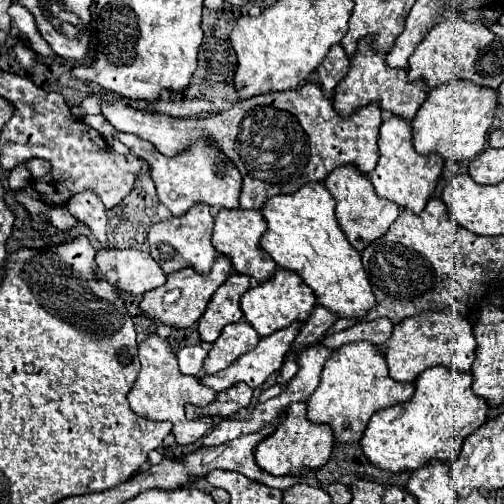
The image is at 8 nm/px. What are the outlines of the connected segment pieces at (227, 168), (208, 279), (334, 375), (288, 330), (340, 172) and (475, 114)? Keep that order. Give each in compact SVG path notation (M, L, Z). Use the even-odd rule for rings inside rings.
M86 115L84 123L96 129L98 133L110 133L114 139L122 141L126 147L130 147L134 155L138 155L150 165L158 199L170 209L172 215L184 215L194 203L208 203L212 207L220 205L226 209L238 207L238 195L242 187L240 171L236 169L236 165L232 165L232 161L228 161L228 157L224 157L224 153L216 149L216 145L192 145L188 153L178 153L176 157L164 157L156 147L144 143L140 137L116 131L114 125L110 125L102 115Z
M220 255L216 257L212 271L208 275L194 273L192 267L180 269L176 273L170 273L168 281L161 288L158 287L144 293L144 297L140 301L140 309L146 317L158 319L160 323L166 323L170 327L190 327L202 317L212 293L230 277L230 273L232 273L232 261L228 261L228 257L220 257Z
M354 341L336 349L324 369L318 389L308 397L308 419L314 423L328 423L334 429L338 443L360 441L370 417L390 405L408 401L414 395L414 383L394 381L388 373L388 363L378 345L370 341Z
M296 321L294 325L288 325L288 327L278 329L276 333L272 333L272 335L268 335L268 337L262 337L260 343L258 343L252 351L248 351L246 355L240 355L228 369L222 369L220 373L202 377L202 383L206 383L208 387L212 387L214 391L224 391L224 389L232 387L236 381L244 381L244 383L248 383L252 389L260 387L272 373L276 373L276 371L282 367L282 363L284 363L282 357L290 351L292 341L296 339L296 333L300 333L300 327L302 327L302 323Z
M340 165L336 167L326 179L324 185L328 187L328 191L332 193L332 197L336 199L336 219L340 229L346 233L350 245L356 251L364 251L366 245L370 245L374 239L382 237L388 227L396 221L400 207L392 201L382 199L380 195L376 195L376 191L372 189L372 183L368 179L366 173L360 173L360 169L356 169L354 165Z
M452 81L428 91L426 101L412 121L414 147L418 153L440 153L448 165L476 159L486 143L486 133L492 127L500 95L496 89L480 89L472 81Z

